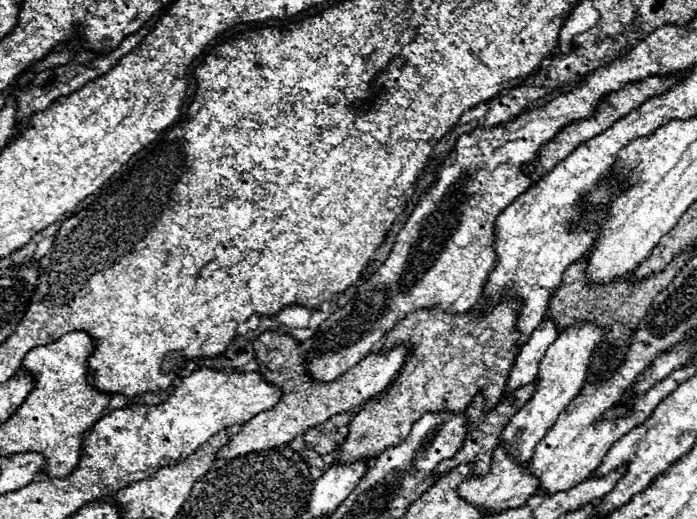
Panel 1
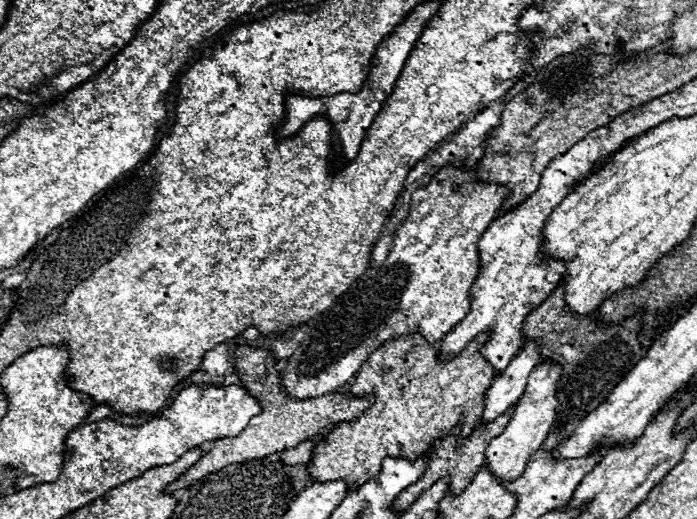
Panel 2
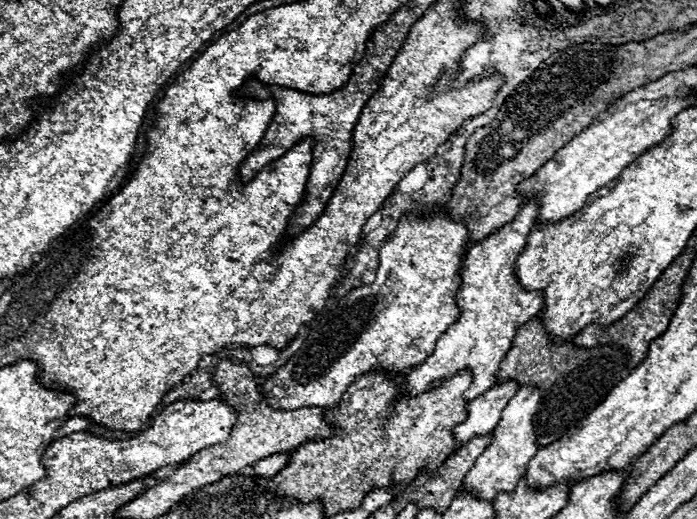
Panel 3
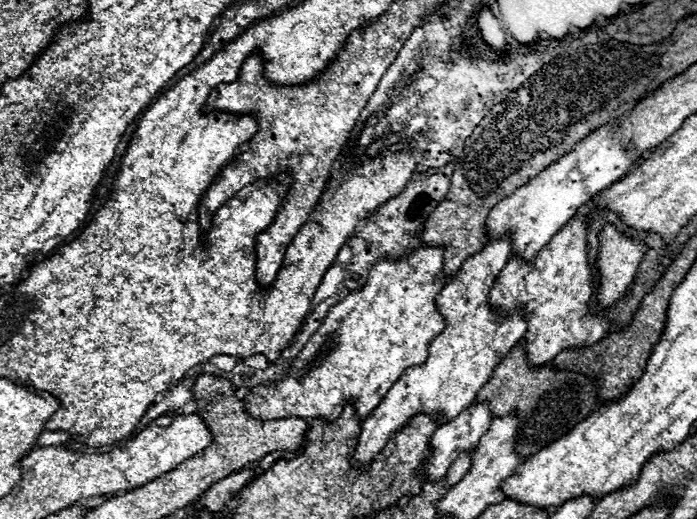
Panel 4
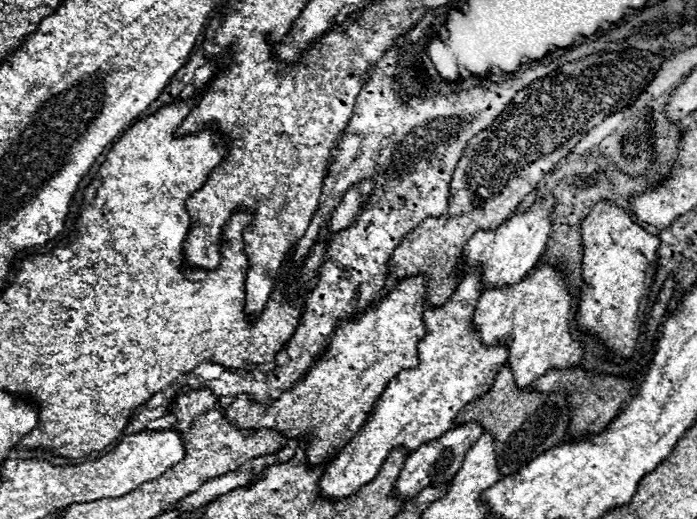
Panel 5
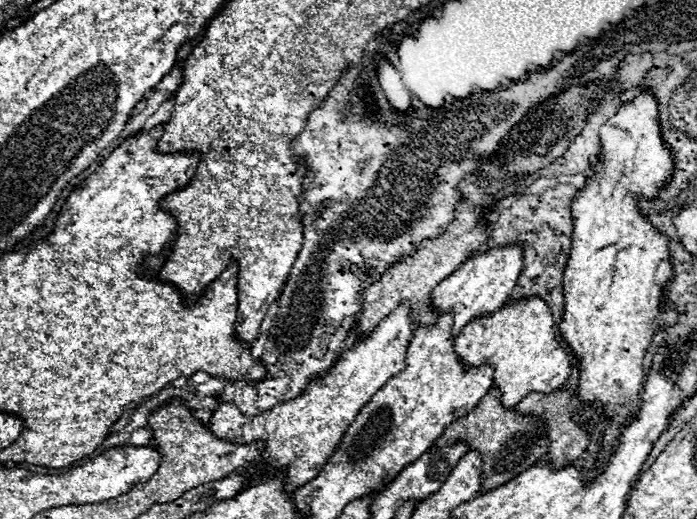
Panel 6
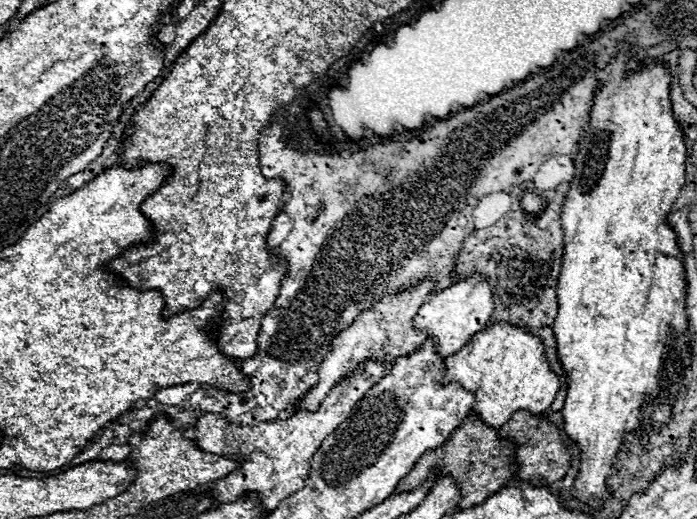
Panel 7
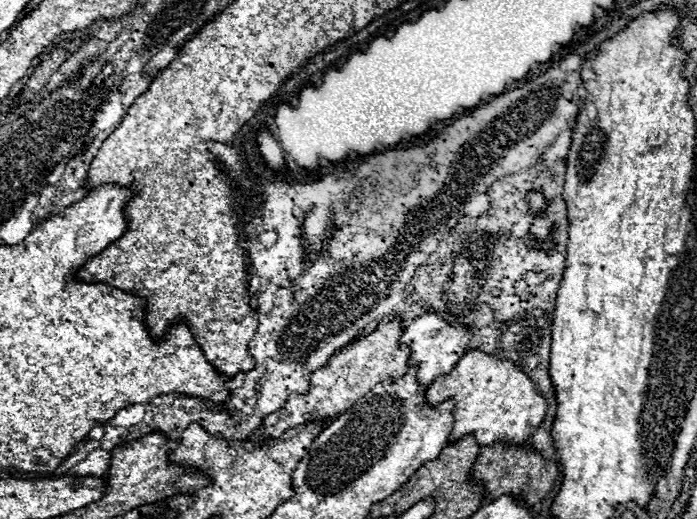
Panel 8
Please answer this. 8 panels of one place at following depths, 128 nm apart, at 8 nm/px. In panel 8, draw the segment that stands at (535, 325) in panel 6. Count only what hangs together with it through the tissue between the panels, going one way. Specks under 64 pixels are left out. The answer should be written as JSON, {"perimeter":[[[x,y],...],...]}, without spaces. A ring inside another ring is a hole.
{"perimeter":[[[466,352],[446,376],[438,376],[426,390],[428,404],[454,400],[454,428],[448,436],[448,444],[458,442],[464,436],[474,436],[478,446],[492,446],[494,442],[522,446],[532,436],[534,428],[546,416],[546,400],[534,390],[530,378],[520,372],[510,360],[498,360],[484,352]]]}

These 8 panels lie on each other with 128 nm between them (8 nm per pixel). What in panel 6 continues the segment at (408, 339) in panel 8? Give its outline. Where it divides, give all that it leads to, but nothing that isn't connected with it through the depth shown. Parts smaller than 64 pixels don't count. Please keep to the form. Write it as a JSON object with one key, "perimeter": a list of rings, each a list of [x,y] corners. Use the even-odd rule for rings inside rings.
{"perimeter":[[[518,246],[508,248],[496,248],[490,252],[484,252],[478,258],[470,258],[460,264],[458,270],[454,270],[448,278],[444,278],[434,290],[432,290],[432,310],[442,314],[452,314],[454,318],[454,338],[460,334],[460,328],[464,328],[468,322],[482,318],[484,314],[496,312],[500,306],[504,306],[508,294],[512,292],[516,278],[520,276],[522,268],[522,250]]]}

